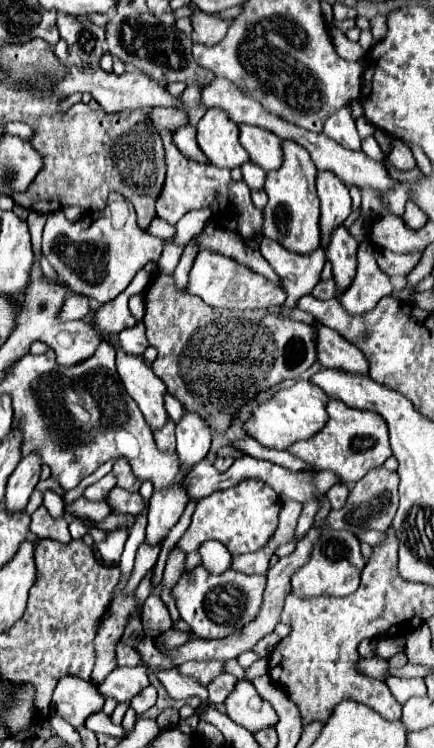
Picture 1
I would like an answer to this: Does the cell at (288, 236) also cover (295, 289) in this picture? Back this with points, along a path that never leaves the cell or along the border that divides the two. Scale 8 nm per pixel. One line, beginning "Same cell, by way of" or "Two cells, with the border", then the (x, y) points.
Two cells, with the border (264, 237), (275, 240), (275, 242), (284, 246), (287, 250), (302, 255), (312, 254), (320, 247)

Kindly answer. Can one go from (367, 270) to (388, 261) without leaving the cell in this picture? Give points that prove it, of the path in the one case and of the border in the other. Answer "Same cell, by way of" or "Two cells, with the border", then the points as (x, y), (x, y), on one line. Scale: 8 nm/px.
Two cells, with the border (377, 248), (374, 253), (376, 262), (380, 270), (389, 276), (390, 282), (394, 287), (391, 295)

